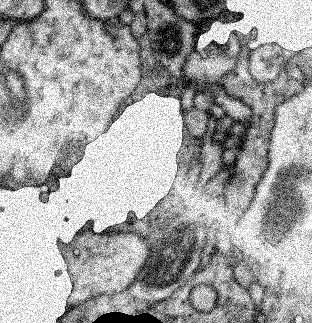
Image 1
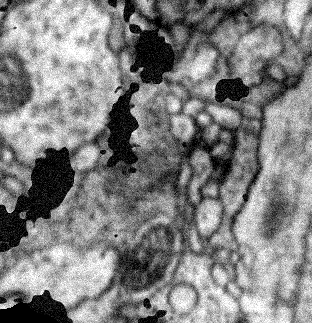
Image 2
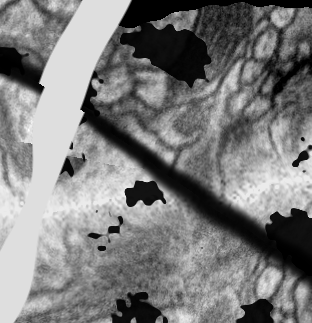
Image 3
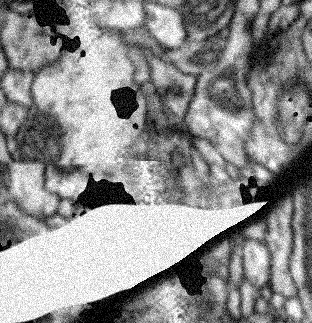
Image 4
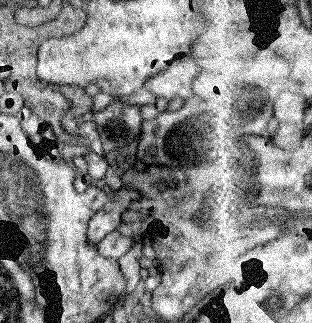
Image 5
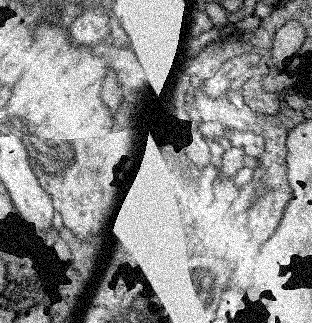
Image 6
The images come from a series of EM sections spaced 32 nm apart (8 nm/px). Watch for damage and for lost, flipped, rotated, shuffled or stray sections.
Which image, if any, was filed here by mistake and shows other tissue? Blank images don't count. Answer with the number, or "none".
5

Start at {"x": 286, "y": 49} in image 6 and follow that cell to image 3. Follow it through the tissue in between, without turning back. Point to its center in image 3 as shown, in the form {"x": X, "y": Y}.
{"x": 281, "y": 125}

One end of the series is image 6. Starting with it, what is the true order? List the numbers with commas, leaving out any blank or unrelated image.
6, 2, 1, 3, 4

